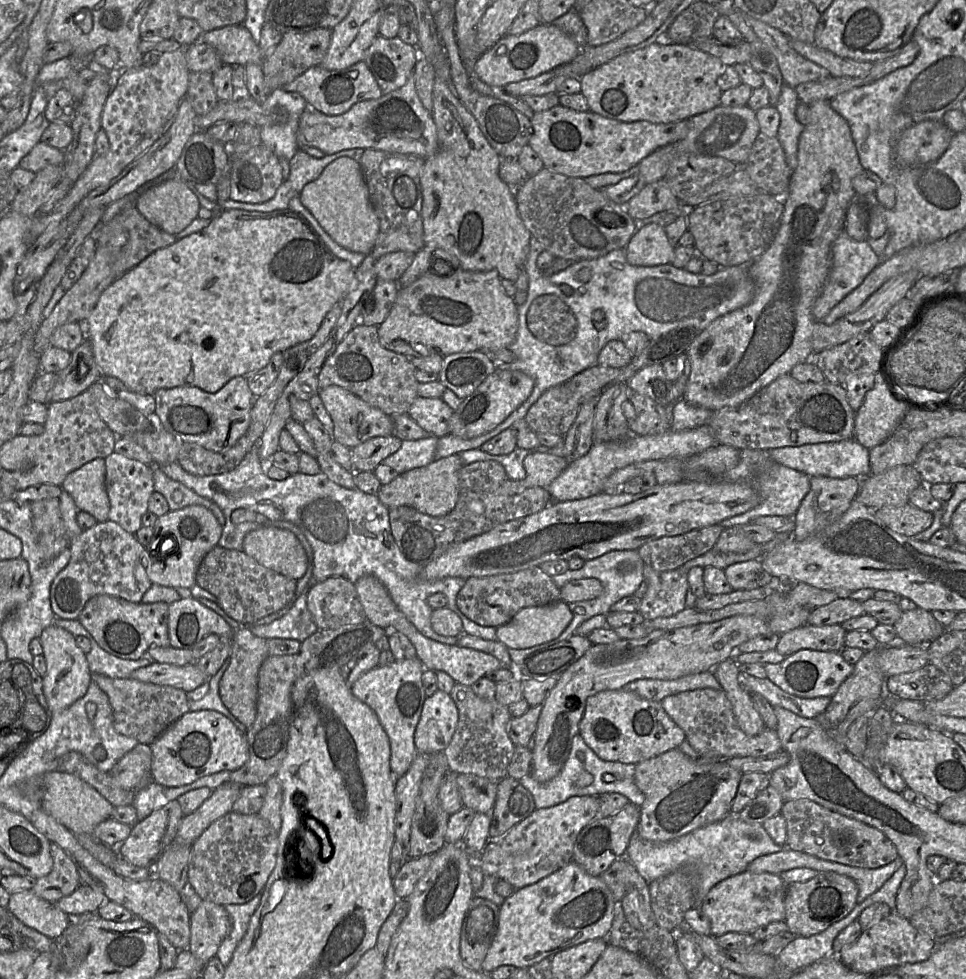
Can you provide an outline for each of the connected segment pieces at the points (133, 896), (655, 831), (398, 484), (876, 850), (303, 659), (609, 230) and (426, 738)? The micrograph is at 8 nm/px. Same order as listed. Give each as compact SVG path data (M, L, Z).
M43 809L33 814L31 823L51 844L60 846L70 857L77 868L80 884L89 885L101 890L107 899L106 901L112 901L125 907L133 913L134 917L138 917L152 925L157 934L164 935L177 950L188 949L190 940L190 913L180 893L171 885L153 874L143 881L133 881L118 876L110 867L99 862L83 848L72 831L59 823Z
M678 749L669 750L636 764L634 782L644 795L644 802L639 807L640 819L637 826L639 836L650 842L667 843L723 820L730 814L741 777L742 773L728 765L726 761L700 765Z
M459 454L436 459L427 466L399 474L386 485L382 485L377 497L389 509L407 506L423 514L440 517L453 510L459 496L459 472L463 467Z
M811 800L785 801L781 814L786 822L786 845L790 850L865 869L883 867L899 857L895 845L879 830Z
M372 623L347 625L338 629L317 630L301 643L297 654L286 656L268 656L262 663L258 673L258 698L257 713L254 723L247 729L246 738L248 742L248 759L239 769L230 773L229 782L244 786L255 786L265 784L267 780L275 776L287 753L290 724L293 716L293 704L291 700L291 689L294 683L301 677L310 673L317 673L322 669L340 669L354 657L366 644L376 644L382 637L387 636L387 631Z
M543 168L514 190L519 215L530 231L554 257L574 262L603 257L616 249L624 249L637 230L635 220L625 207L610 200L601 189L591 187L583 178L569 177Z
M437 690L431 697L426 697L419 721L414 732L414 744L418 753L432 755L440 753L449 745L458 722L458 710L449 693Z

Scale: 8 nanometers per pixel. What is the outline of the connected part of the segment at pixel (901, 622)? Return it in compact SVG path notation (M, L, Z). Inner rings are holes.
M920 607L904 611L900 619L894 624L899 643L908 645L927 645L944 632L943 627L931 614Z

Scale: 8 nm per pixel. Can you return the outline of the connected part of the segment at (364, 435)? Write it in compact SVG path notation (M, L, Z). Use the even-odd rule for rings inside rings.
M331 385L321 388L319 396L333 421L333 440L352 449L359 444L379 436L393 435L391 416L371 406L348 390Z

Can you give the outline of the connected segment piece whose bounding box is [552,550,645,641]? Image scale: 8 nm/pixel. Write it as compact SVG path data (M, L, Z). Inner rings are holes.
M615 550L610 551L595 559L585 561L582 568L578 570L568 569L563 574L553 576L552 579L559 588L561 588L565 583L569 582L570 580L582 578L598 579L602 583L604 588L603 593L598 598L592 600L577 601L568 604L572 613L577 614L577 608L579 607L584 609L584 613L575 617L571 626L566 631L563 631L561 633L561 635L558 637L558 640L561 641L568 639L570 636L576 633L578 627L583 622L595 615L606 615L608 612L610 612L610 608L613 604L626 596L633 595L638 590L641 583L644 581L644 567L644 561L642 560L637 550ZM621 562L631 563L633 566L632 571L620 573L617 569L617 566Z

